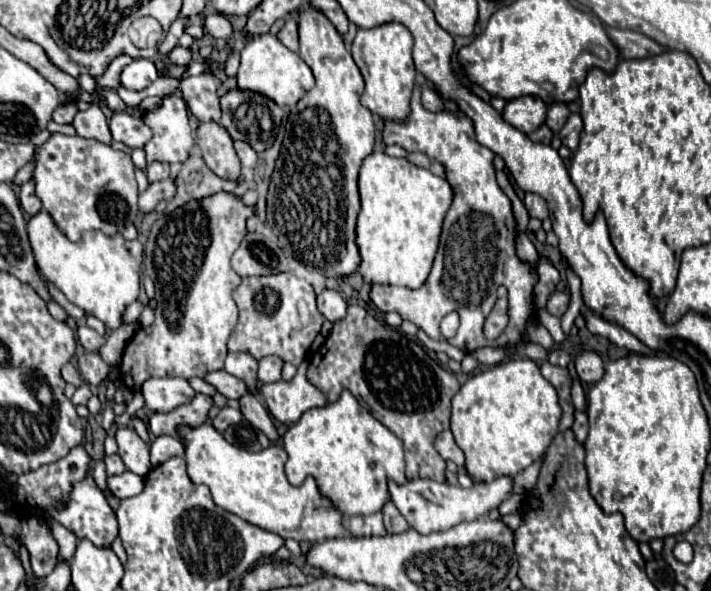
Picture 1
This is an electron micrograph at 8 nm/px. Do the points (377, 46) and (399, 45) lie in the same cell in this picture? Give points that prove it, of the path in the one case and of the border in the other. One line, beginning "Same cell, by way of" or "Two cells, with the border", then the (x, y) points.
Same cell, by way of (388, 47)

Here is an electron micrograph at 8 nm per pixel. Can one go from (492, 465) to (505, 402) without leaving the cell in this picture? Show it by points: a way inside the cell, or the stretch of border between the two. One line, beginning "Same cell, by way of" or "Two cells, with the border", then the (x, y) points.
Same cell, by way of (486, 450), (492, 441)

